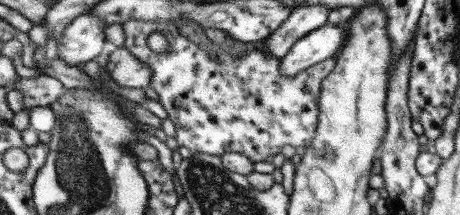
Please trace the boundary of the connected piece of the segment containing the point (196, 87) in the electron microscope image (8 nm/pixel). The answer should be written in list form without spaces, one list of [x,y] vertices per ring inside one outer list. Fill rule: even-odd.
[[[132,19],[126,21],[123,27],[126,33],[125,47],[138,60],[146,62],[154,72],[151,88],[159,95],[157,102],[163,106],[176,126],[175,139],[180,147],[188,149],[192,154],[224,156],[227,153],[240,152],[254,162],[271,162],[272,156],[278,154],[284,146],[302,146],[306,149],[313,143],[320,111],[321,83],[334,68],[334,57],[312,64],[296,75],[282,75],[278,71],[279,58],[264,51],[261,43],[240,56],[238,50],[232,54],[216,44],[214,51],[202,49],[204,46],[185,37],[172,21]],[[154,32],[167,38],[169,46],[165,51],[154,52],[148,46],[148,38]]]

